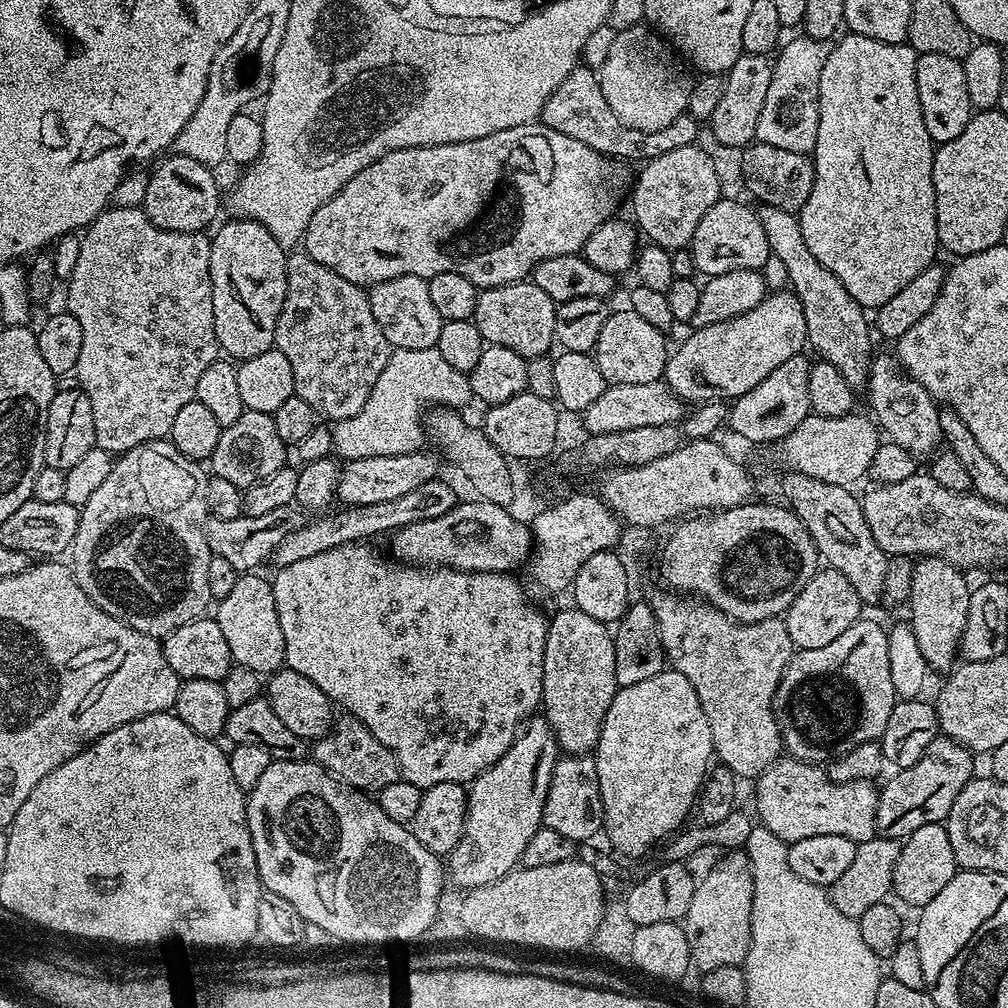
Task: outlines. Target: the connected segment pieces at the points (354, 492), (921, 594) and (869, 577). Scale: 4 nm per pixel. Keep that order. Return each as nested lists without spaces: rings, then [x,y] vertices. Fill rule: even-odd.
[[[428,450],[398,454],[397,456],[375,456],[347,461],[340,469],[336,480],[336,500],[341,505],[361,504],[370,506],[370,502],[390,502],[390,498],[399,498],[401,494],[410,494],[410,490],[422,486],[422,482],[437,479],[441,461],[428,453]]]
[[[926,556],[915,561],[913,585],[906,603],[912,617],[911,639],[922,650],[933,673],[951,673],[960,656],[960,639],[966,630],[966,614],[970,610],[972,588],[963,571],[937,556]]]
[[[785,471],[783,475],[780,488],[788,499],[785,500],[787,507],[795,512],[802,526],[806,526],[819,559],[827,567],[838,570],[838,574],[854,586],[854,594],[858,594],[861,605],[881,603],[890,557],[878,546],[874,534],[870,534],[870,526],[866,526],[861,497],[855,496],[851,487],[822,482],[801,472]]]

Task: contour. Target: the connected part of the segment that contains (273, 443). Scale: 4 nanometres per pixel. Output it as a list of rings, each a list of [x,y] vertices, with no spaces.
[[[245,410],[242,418],[234,422],[234,426],[221,428],[218,446],[214,446],[214,454],[210,461],[210,472],[218,478],[226,478],[226,482],[234,482],[234,486],[243,490],[270,478],[270,474],[285,467],[284,452],[286,445],[282,438],[278,438],[272,415]]]

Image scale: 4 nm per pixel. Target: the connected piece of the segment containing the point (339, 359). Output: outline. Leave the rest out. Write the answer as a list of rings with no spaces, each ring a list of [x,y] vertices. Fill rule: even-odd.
[[[303,250],[293,251],[288,256],[286,274],[286,298],[278,314],[274,346],[282,350],[282,354],[286,354],[290,361],[290,370],[294,370],[296,395],[310,402],[317,417],[325,421],[354,418],[354,414],[366,406],[366,398],[370,398],[370,390],[374,390],[378,374],[382,374],[382,369],[386,367],[390,351],[386,334],[382,334],[382,326],[378,326],[378,318],[374,318],[374,310],[370,310],[368,292],[361,285],[346,282],[342,274],[322,266],[322,262],[314,262],[314,258],[310,258]]]

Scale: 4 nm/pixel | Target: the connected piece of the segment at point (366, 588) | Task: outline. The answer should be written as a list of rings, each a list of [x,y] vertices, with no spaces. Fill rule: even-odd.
[[[368,542],[343,544],[341,548],[314,554],[314,558],[302,558],[302,562],[294,562],[294,566],[279,569],[275,573],[277,576],[271,577],[274,606],[278,606],[278,622],[282,622],[284,663],[298,670],[298,674],[310,678],[310,682],[314,682],[314,686],[318,686],[318,690],[322,690],[322,694],[326,694],[333,705],[340,707],[341,704],[347,715],[357,716],[366,730],[370,730],[370,734],[374,734],[382,746],[395,754],[403,780],[421,789],[438,786],[438,782],[467,786],[478,774],[494,766],[494,762],[498,762],[506,750],[510,750],[522,725],[535,713],[532,711],[541,707],[549,617],[543,616],[528,601],[515,575],[507,572],[463,572],[457,568],[439,566],[409,566],[404,562],[393,562],[387,555],[379,556],[372,546]]]

